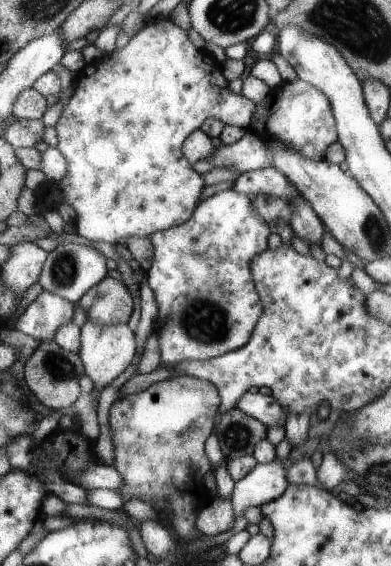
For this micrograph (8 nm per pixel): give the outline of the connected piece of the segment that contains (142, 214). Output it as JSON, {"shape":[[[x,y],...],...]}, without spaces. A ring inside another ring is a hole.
{"shape":[[[165,17],[165,20],[159,20],[159,22],[146,20],[142,28],[127,41],[127,44],[121,50],[101,56],[89,65],[85,71],[78,74],[71,96],[66,100],[60,117],[54,124],[57,135],[57,142],[54,147],[65,159],[66,173],[60,181],[46,183],[42,191],[46,191],[49,185],[55,185],[57,190],[51,190],[53,202],[57,198],[57,202],[65,202],[65,204],[73,208],[75,234],[83,236],[83,238],[91,240],[91,242],[101,240],[101,242],[116,244],[130,236],[150,237],[151,234],[157,231],[179,226],[192,216],[199,193],[204,188],[202,176],[194,168],[191,168],[191,164],[179,150],[179,146],[183,144],[189,133],[200,128],[201,123],[206,118],[214,118],[220,120],[224,125],[246,129],[249,120],[251,120],[253,107],[254,104],[249,99],[229,90],[227,80],[223,78],[223,74],[219,70],[219,64],[208,53],[203,52],[203,49],[197,50],[189,42],[187,34],[179,26],[175,26],[171,20],[167,20],[167,17]]]}

